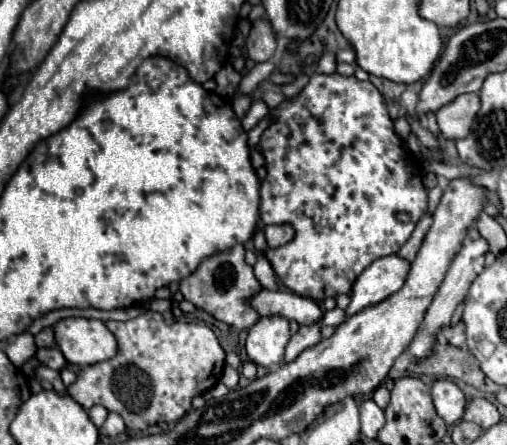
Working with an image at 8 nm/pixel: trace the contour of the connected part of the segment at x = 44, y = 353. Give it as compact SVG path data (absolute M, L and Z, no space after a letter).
M37 348L37 352L35 352L35 358L41 362L41 364L45 364L45 366L49 366L49 368L53 368L53 370L61 370L61 368L65 368L65 358L63 358L63 354L59 352L59 348Z

